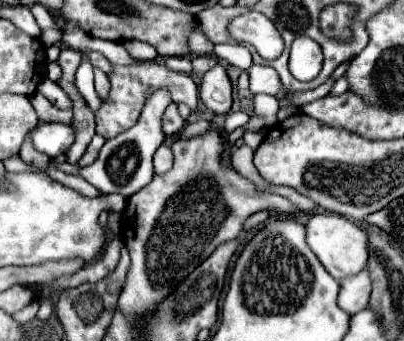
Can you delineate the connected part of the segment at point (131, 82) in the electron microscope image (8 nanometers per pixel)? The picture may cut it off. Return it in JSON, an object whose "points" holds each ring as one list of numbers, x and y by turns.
{"points":[[135,62,129,66,113,66,109,72,109,82,111,82,111,90,109,90,107,98,103,98,101,108,95,112,95,124,97,124,95,132,99,136,103,136,105,140,125,132,131,126,135,126,149,94,157,92,161,88,169,90,171,100,175,104,185,102,191,110,195,110,195,106,197,106,197,84,193,82,193,78,189,74,183,74,183,72,173,72,173,70,165,68,163,64]]}

